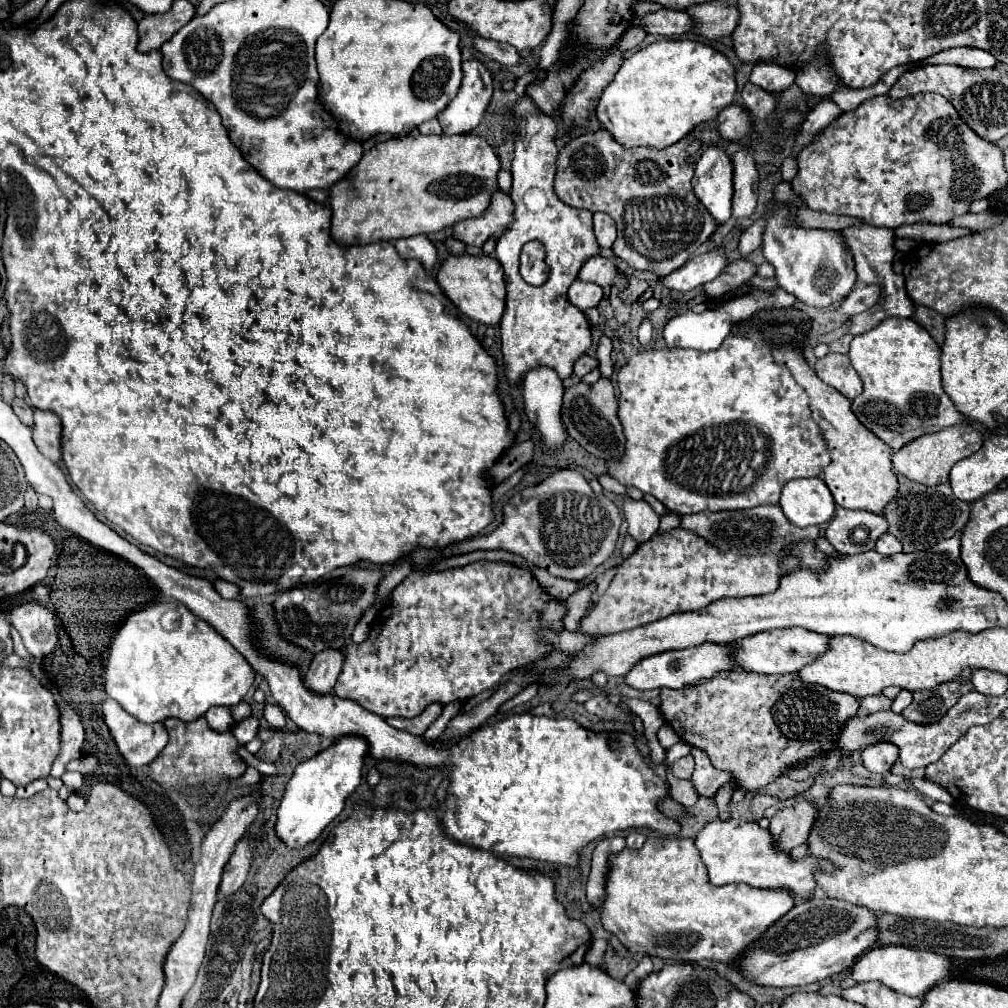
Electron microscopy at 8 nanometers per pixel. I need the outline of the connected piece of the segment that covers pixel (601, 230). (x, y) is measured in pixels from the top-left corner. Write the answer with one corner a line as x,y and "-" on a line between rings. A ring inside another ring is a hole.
595,212
593,214
593,222
595,222
595,236
601,248
611,248
615,242
615,222
611,216
607,216
605,212

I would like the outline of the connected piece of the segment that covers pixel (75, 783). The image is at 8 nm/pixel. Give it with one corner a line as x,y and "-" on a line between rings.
65,772
65,774
61,776
61,780
63,780
63,784
65,784
67,788
71,788
71,790
75,790
75,792
83,786
83,774
81,774
81,772

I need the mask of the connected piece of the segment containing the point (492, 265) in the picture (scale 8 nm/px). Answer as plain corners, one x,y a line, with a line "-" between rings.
451,254
437,268
437,282
463,316
483,324
499,324
505,306
505,280
501,264
491,256

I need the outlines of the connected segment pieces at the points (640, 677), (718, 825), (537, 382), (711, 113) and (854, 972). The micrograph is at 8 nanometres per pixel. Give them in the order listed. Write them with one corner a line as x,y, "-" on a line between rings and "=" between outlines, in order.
701,644
695,648
685,650
669,650
663,654
655,654
651,658
643,658
643,662
637,662
625,676
625,684
635,690
655,690
655,688
685,688
685,686
697,686
705,682
707,678
731,670
733,662
729,656
727,646
719,644
=
713,820
697,834
697,850
701,862
707,868
709,880
715,886
745,882
755,888
789,888
797,898
807,900
815,892
815,870
823,868
825,872
835,866
827,860
805,856
803,860
791,860
787,852
779,852
773,844
769,830
761,828
757,822
745,820
=
537,366
523,378
523,394
527,416
539,428
549,454
561,450
565,444
565,428
561,422
561,378
555,374
555,370
=
693,40
653,42
623,62
603,90
595,116
615,142
663,150
685,138
697,124
713,120
735,94
735,68
711,46
=
881,946
881,948
873,948
867,954
863,954
853,966
851,966
851,978
855,982
871,982
877,980
881,984
885,984
887,988
907,994
907,996
919,996
923,998
923,994
939,984
941,980
951,976
951,962
949,958
935,954
935,952
927,952
927,950
911,950
905,946

